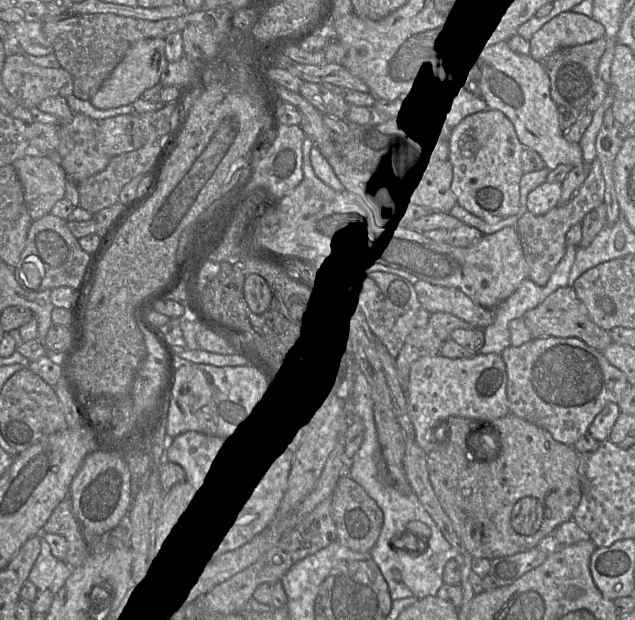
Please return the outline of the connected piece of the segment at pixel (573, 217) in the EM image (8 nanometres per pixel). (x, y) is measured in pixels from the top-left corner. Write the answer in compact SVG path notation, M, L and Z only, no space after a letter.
M595 158L594 161L589 165L586 179L568 203L564 205L557 205L543 215L534 215L531 212L526 211L517 221L515 228L519 234L524 257L529 267L528 278L530 278L534 283L539 286L544 286L547 284L551 274L565 254L567 247L565 243L565 236L567 231L571 226L581 223L584 216L588 212L604 202L604 191L605 183L602 175L601 164L599 159Z

